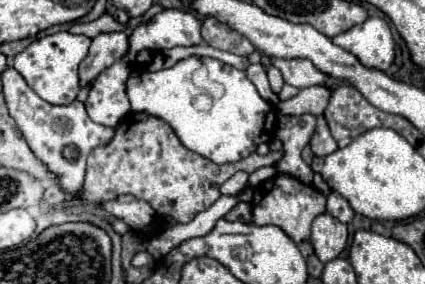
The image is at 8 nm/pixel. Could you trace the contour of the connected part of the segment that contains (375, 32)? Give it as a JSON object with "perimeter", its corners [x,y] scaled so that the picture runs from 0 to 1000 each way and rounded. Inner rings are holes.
{"perimeter":[[[871,56],[861,77],[781,134],[781,148],[828,183],[866,239],[913,246],[932,204],[922,106],[896,60]]]}

